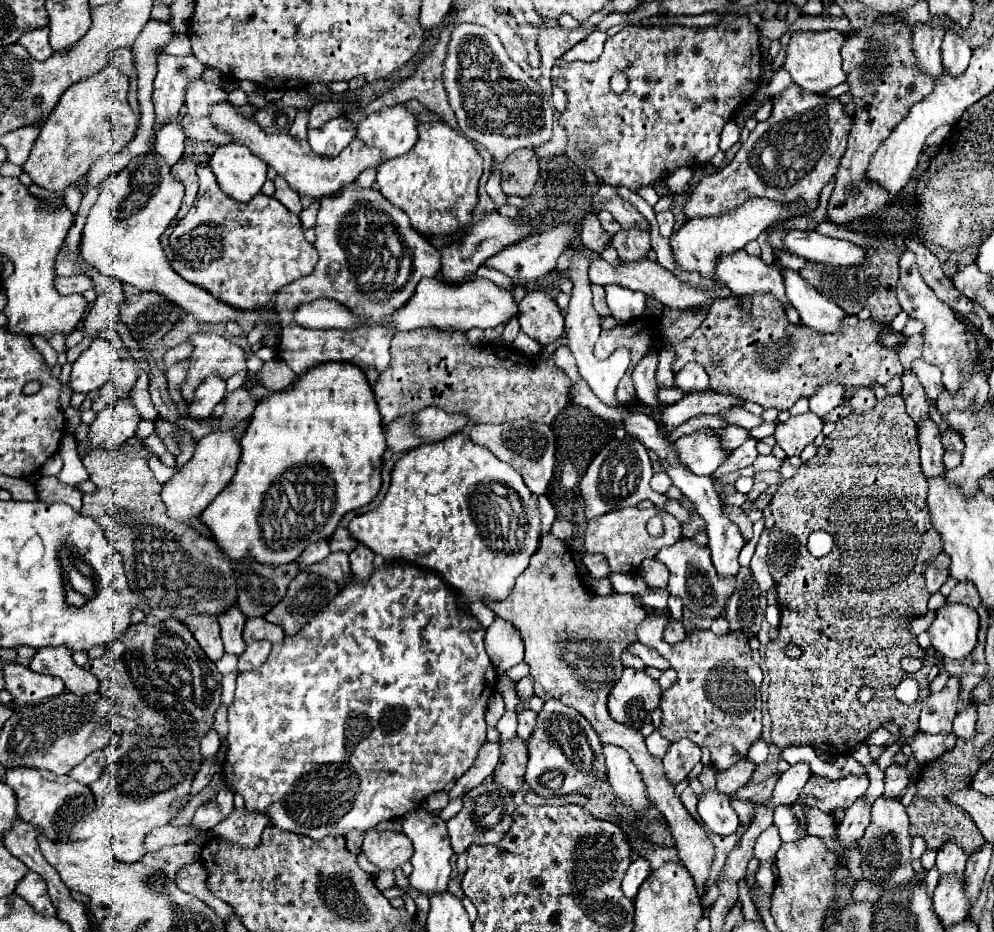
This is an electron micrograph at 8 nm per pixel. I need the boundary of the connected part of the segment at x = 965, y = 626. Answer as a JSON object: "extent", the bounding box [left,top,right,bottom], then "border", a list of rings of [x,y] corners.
{"extent":[926,604,978,658],"border":[[[944,604],[936,610],[936,618],[926,632],[944,658],[964,658],[976,646],[978,614],[964,604]]]}

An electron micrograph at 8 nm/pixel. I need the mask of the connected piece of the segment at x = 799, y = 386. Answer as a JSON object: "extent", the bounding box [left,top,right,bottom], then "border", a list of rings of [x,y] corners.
{"extent":[670,294,904,410],"border":[[[752,294],[748,298],[750,298],[748,310],[742,306],[740,298],[714,300],[706,320],[700,324],[700,328],[694,330],[690,338],[686,338],[684,342],[670,342],[670,348],[676,352],[672,372],[676,374],[676,370],[680,370],[688,362],[702,362],[702,366],[710,376],[712,390],[722,394],[734,394],[748,402],[756,402],[764,408],[778,408],[778,410],[792,408],[800,396],[812,396],[816,386],[820,386],[826,380],[836,380],[854,394],[856,388],[860,386],[872,386],[874,382],[886,384],[892,376],[896,374],[900,376],[904,372],[898,354],[880,344],[878,336],[884,326],[878,322],[846,316],[836,332],[816,332],[802,324],[796,326],[788,322],[782,304],[776,302],[772,294]]]}

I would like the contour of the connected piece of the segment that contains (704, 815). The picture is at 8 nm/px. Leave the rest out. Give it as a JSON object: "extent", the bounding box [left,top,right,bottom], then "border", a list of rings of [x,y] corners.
{"extent":[698,788,738,836],"border":[[[716,788],[704,790],[698,796],[698,814],[704,822],[704,826],[720,836],[734,834],[738,828],[738,816],[730,804],[730,798]]]}

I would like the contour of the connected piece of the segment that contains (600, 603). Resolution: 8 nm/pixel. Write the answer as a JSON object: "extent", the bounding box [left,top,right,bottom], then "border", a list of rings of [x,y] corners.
{"extent":[486,532,714,896],"border":[[[552,532],[540,538],[540,546],[536,554],[532,554],[528,570],[516,580],[512,594],[506,600],[488,600],[486,604],[496,616],[512,622],[520,632],[524,640],[524,662],[530,664],[530,676],[534,678],[534,694],[542,700],[558,698],[566,706],[572,706],[592,724],[604,744],[620,746],[630,754],[634,766],[640,770],[650,804],[662,814],[672,832],[680,862],[690,870],[696,890],[704,896],[706,880],[714,864],[712,840],[674,794],[672,782],[664,778],[662,760],[648,752],[642,732],[616,724],[606,708],[606,698],[624,670],[620,654],[628,644],[636,642],[636,626],[644,620],[644,608],[638,606],[630,594],[596,596],[586,592],[570,550]]]}

